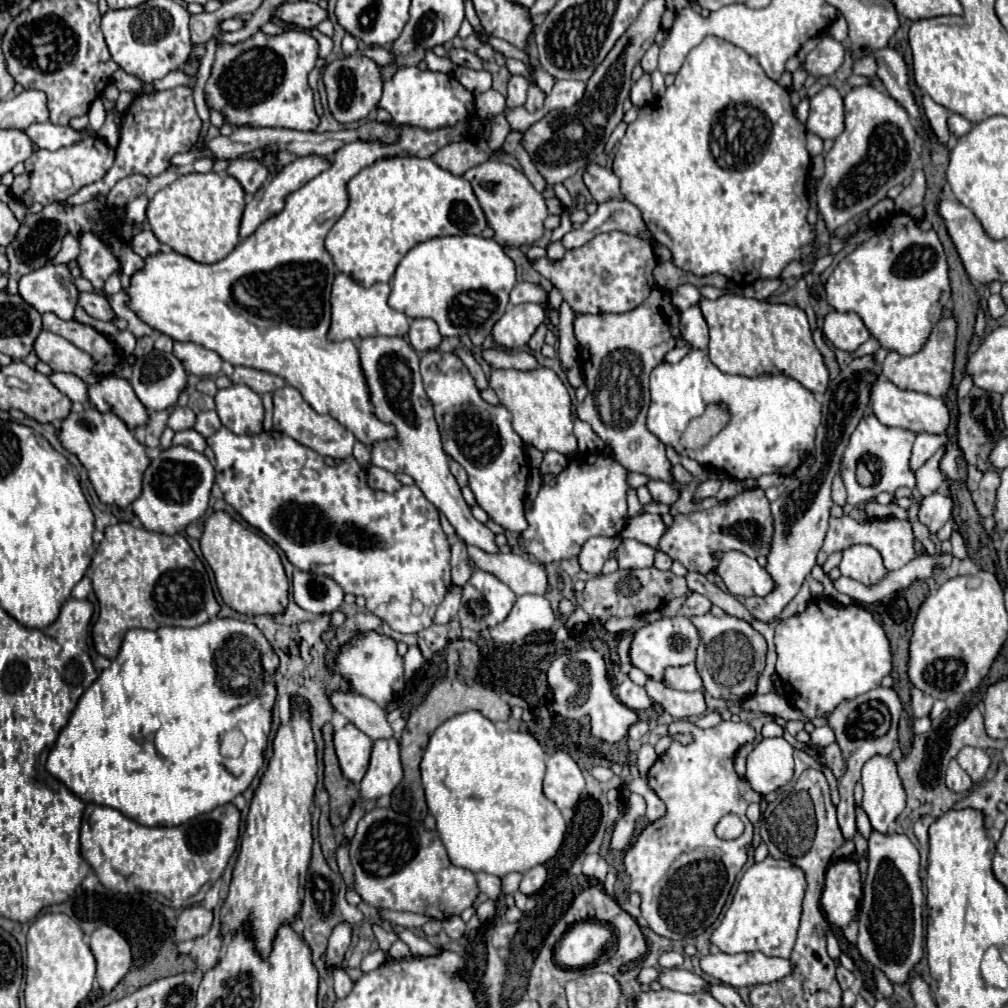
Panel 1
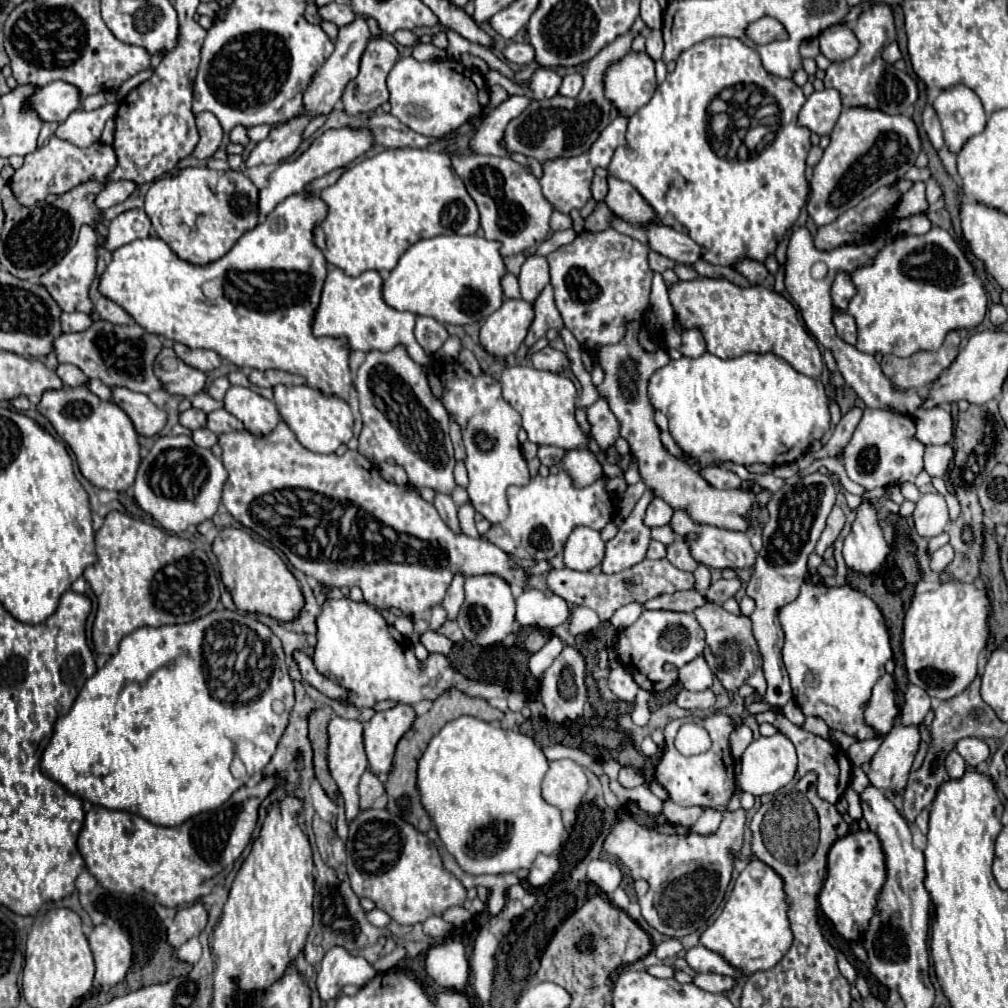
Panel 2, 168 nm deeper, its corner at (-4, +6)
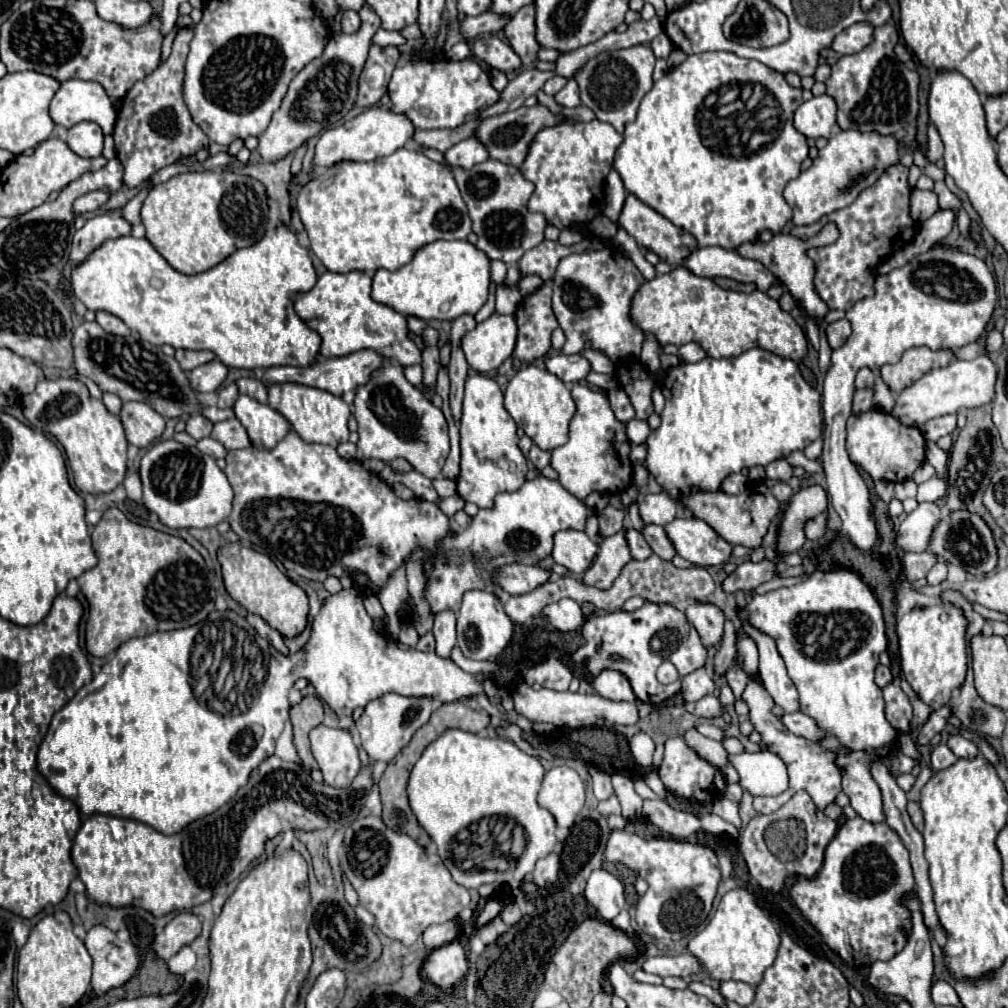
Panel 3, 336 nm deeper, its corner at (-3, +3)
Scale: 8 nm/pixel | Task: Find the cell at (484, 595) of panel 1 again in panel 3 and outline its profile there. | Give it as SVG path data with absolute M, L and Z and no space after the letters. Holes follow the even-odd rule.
M473 589L463 595L461 609L457 613L457 643L465 657L469 659L491 659L497 657L509 643L513 635L513 621L505 613L501 599L485 589Z

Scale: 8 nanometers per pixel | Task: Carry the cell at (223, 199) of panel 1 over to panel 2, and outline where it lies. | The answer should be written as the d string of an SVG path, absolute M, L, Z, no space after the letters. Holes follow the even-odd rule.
M206 166L184 168L156 180L144 196L144 210L156 236L162 238L178 258L198 266L222 258L244 232L258 224L260 218L258 188L250 182L250 178L234 170L222 172ZM222 176L232 180L232 188L218 190Z

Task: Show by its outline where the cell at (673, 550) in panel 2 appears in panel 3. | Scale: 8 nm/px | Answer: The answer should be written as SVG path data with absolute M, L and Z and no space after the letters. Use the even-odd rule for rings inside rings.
M645 525L643 535L645 535L649 547L653 549L653 553L659 555L661 559L671 561L671 559L677 555L677 551L675 551L675 547L673 547L673 543L671 543L671 539L667 537L667 533L665 533L663 527L657 527L657 525Z

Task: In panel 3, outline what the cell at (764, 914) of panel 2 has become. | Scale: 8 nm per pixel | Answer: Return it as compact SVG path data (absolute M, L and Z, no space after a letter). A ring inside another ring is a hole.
M747 885L731 889L719 903L713 919L689 941L689 951L701 961L715 981L743 981L757 985L767 967L773 965L779 949L779 929L771 915L757 903Z

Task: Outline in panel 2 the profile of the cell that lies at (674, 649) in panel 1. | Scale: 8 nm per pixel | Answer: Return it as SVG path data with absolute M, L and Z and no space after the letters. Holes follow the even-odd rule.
M644 610L640 618L622 628L616 640L616 654L622 666L632 674L634 682L648 692L664 692L678 680L678 668L698 658L704 650L704 630L694 614L670 610ZM664 662L674 664L676 670L664 672Z

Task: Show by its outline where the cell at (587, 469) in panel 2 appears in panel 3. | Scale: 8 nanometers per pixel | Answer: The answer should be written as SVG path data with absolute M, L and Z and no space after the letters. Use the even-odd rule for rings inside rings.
M573 385L571 395L577 411L569 423L569 441L553 449L551 467L559 473L561 485L579 499L585 499L593 491L621 493L631 485L631 443L625 435L625 423L615 419L603 391Z

